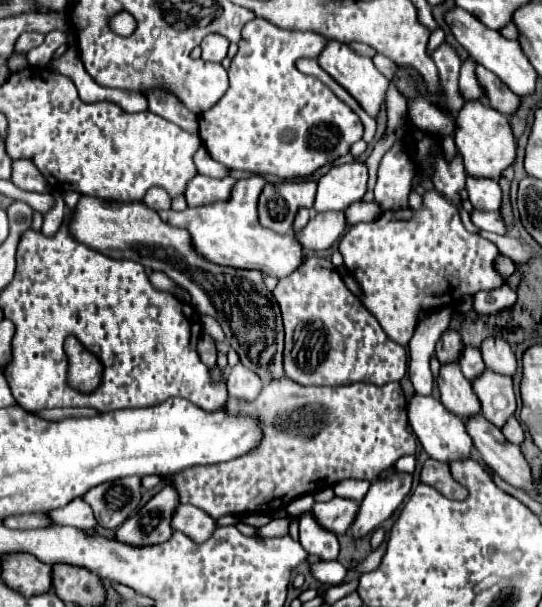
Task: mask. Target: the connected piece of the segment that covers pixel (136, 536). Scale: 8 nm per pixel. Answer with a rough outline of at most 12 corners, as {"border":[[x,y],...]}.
{"border":[[164,485],[116,537],[152,545],[170,539],[180,505],[174,485]]}

